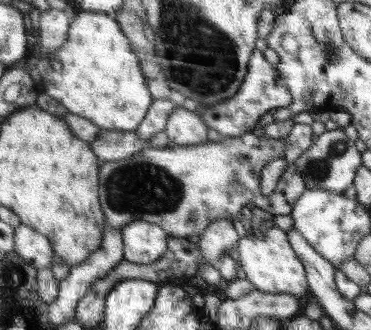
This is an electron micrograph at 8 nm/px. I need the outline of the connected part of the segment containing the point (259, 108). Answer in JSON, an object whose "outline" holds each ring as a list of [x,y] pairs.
{"outline":[[[254,50],[248,61],[248,74],[238,90],[236,96],[229,100],[200,110],[201,118],[208,128],[217,130],[225,137],[238,137],[242,134],[252,133],[252,128],[258,127],[262,116],[273,109],[280,109],[293,104],[292,94],[286,87],[276,62],[269,54]]]}

